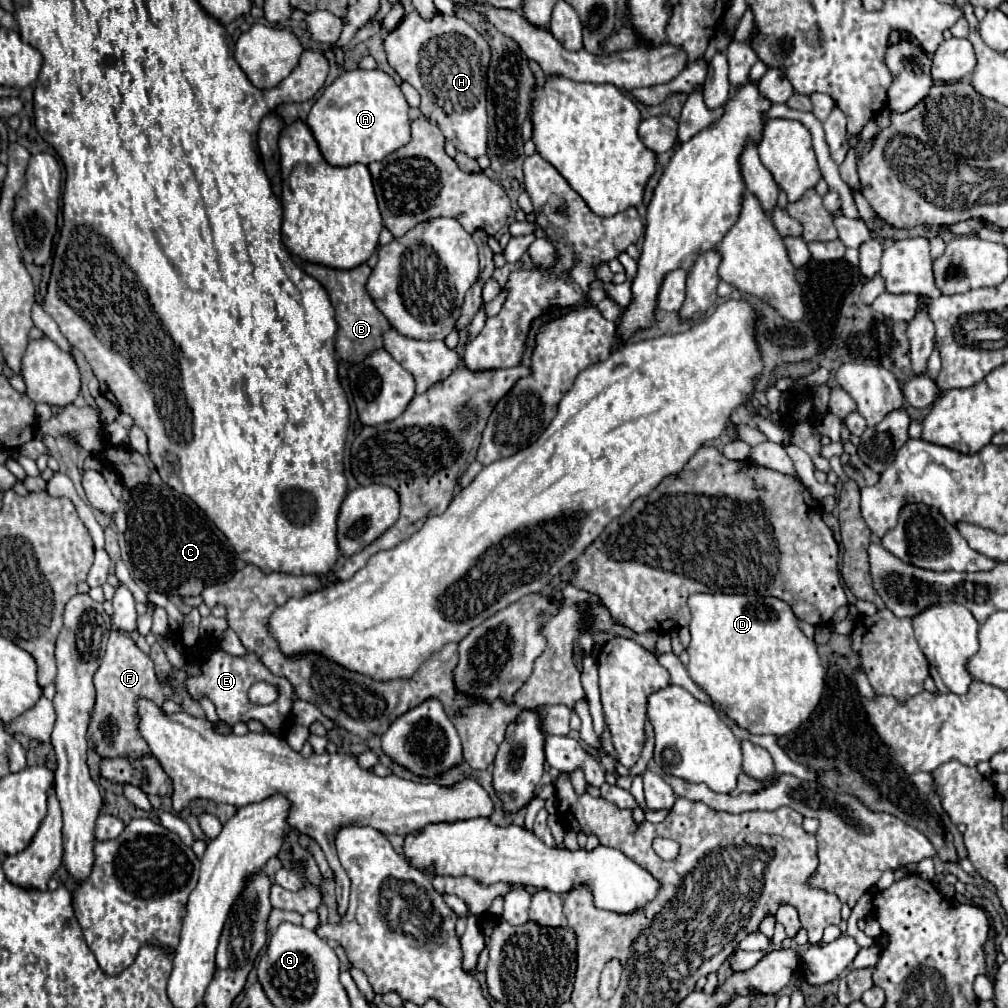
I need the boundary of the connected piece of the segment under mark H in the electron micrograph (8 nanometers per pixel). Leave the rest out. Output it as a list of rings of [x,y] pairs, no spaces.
[[[417,10],[409,12],[393,32],[385,38],[385,54],[391,68],[409,82],[421,94],[421,112],[435,122],[443,136],[461,152],[471,158],[479,158],[487,152],[487,110],[485,110],[485,92],[487,92],[487,70],[489,70],[489,44],[487,40],[465,20],[455,16],[437,14],[433,20],[421,20]]]

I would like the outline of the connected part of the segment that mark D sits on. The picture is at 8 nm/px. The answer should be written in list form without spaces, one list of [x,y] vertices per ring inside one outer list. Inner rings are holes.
[[[693,594],[687,604],[691,610],[689,676],[711,696],[713,704],[751,734],[785,736],[797,730],[821,700],[825,668],[815,642],[801,632],[789,604],[771,596],[747,594]]]

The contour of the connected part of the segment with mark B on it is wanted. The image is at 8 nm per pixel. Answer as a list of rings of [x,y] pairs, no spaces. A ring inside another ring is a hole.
[[[301,264],[303,270],[313,276],[329,294],[329,300],[335,308],[335,320],[337,320],[337,354],[345,362],[361,362],[365,356],[369,356],[375,350],[383,348],[383,334],[389,328],[389,322],[379,312],[379,308],[373,304],[365,284],[369,280],[371,268],[367,264],[361,264],[353,270],[333,270],[319,264]]]

